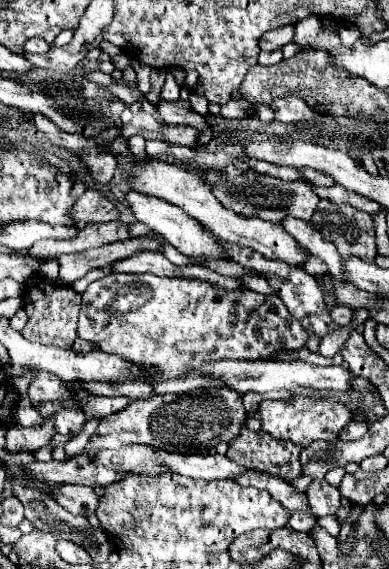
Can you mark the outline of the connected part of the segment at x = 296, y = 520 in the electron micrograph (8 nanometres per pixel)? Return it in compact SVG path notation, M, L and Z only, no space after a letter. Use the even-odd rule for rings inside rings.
M294 512L290 518L290 526L296 530L302 530L302 532L310 532L316 526L316 518L310 518L304 512Z

